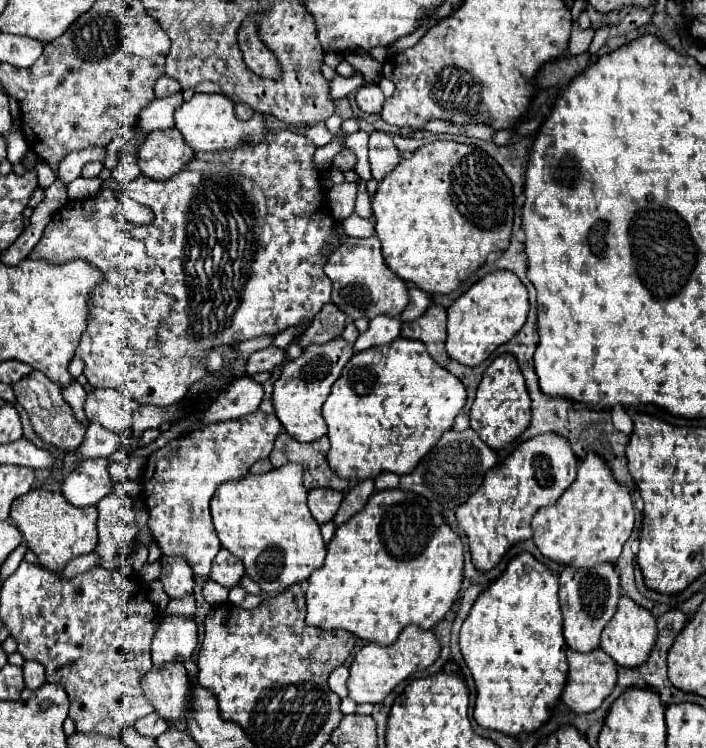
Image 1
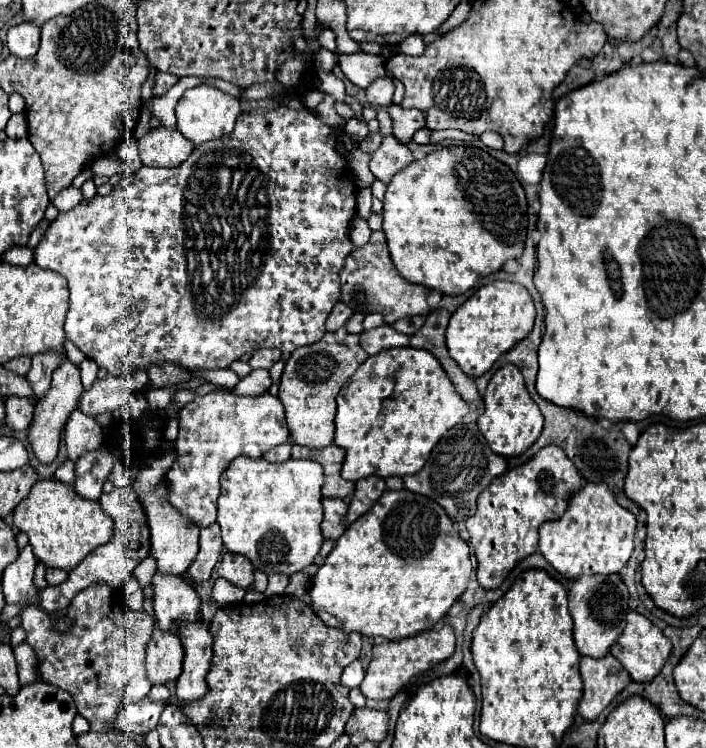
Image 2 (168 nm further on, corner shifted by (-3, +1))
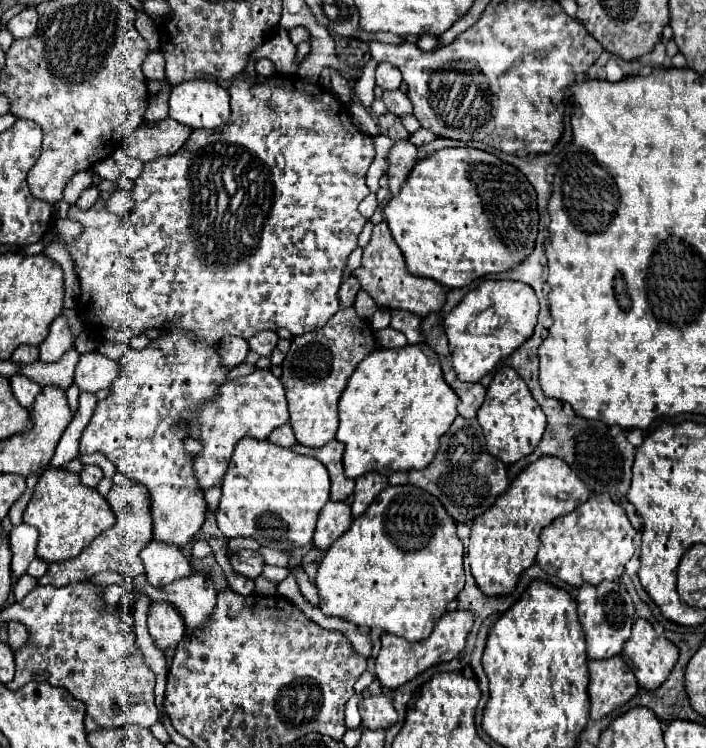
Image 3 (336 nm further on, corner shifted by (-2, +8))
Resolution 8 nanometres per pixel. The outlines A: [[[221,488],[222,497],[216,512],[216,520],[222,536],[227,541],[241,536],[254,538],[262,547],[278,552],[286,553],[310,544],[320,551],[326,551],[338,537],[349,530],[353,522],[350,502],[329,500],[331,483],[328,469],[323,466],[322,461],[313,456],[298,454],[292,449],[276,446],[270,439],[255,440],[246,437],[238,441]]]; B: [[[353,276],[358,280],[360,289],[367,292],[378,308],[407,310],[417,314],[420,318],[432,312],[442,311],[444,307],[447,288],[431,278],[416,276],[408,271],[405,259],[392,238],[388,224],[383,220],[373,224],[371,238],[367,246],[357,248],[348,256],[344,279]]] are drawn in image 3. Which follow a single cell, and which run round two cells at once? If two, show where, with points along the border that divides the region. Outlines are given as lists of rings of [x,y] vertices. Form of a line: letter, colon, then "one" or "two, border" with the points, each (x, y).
A: two, border (329, 500), (319, 510), (316, 518), (312, 539), (313, 544)
B: two, border (364, 249), (361, 262), (351, 275)

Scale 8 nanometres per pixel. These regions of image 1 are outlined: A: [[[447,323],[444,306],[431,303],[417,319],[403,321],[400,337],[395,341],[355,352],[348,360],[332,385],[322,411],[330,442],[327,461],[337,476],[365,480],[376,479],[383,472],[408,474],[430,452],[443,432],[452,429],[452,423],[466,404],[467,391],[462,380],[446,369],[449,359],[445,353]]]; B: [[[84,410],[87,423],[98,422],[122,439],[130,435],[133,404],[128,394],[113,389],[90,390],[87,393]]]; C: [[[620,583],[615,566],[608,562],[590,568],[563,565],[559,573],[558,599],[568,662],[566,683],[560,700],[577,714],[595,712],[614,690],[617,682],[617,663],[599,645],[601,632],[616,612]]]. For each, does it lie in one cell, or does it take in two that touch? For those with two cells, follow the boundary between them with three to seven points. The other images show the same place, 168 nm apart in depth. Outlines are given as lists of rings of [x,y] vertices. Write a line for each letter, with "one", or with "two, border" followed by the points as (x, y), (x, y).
A: two, border (400, 337), (420, 340), (428, 353), (445, 367)
B: one
C: two, border (598, 647), (590, 651), (566, 649)

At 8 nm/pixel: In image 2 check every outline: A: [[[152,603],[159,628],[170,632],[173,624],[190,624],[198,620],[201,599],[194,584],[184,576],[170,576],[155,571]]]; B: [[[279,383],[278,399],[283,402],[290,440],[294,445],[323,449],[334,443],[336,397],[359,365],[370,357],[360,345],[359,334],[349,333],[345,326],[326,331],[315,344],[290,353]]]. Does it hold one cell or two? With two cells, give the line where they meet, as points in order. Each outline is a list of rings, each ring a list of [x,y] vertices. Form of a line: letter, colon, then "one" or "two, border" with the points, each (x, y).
A: one
B: one

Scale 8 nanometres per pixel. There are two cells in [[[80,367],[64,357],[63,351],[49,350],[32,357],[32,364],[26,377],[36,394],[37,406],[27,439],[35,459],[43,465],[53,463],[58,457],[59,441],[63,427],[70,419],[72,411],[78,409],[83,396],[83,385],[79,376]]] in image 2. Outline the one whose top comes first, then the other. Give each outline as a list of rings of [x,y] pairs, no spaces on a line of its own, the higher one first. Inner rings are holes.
[[[49,350],[32,357],[32,364],[26,377],[40,400],[53,380],[53,373],[62,364],[64,354],[60,350]]]
[[[63,357],[62,364],[53,373],[53,380],[50,382],[47,392],[40,400],[37,400],[33,421],[28,427],[27,439],[35,459],[43,465],[53,463],[58,457],[63,427],[70,419],[72,411],[78,409],[79,401],[83,396],[84,391],[81,376],[79,376],[79,368],[79,366],[71,363],[67,357]]]

